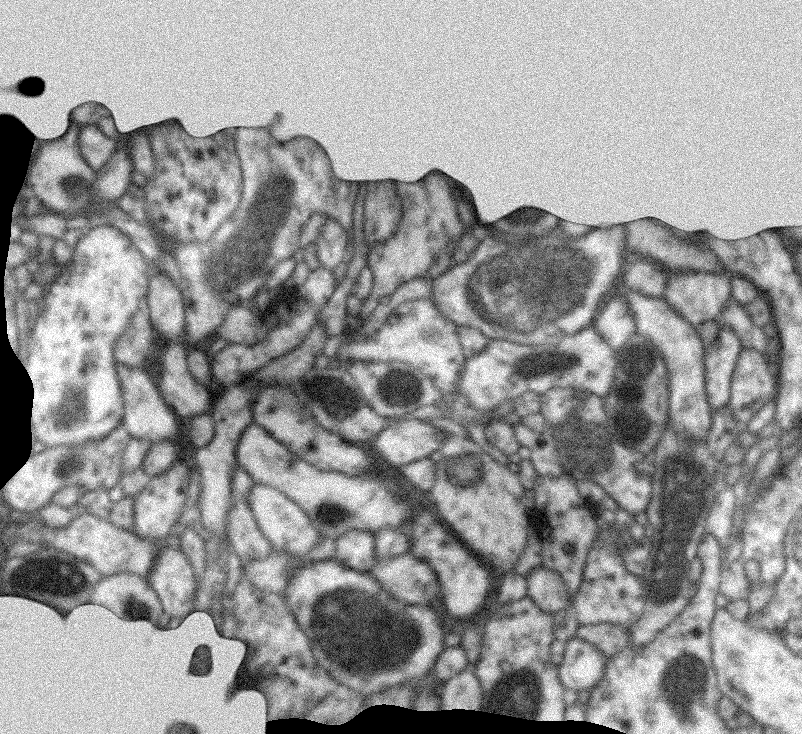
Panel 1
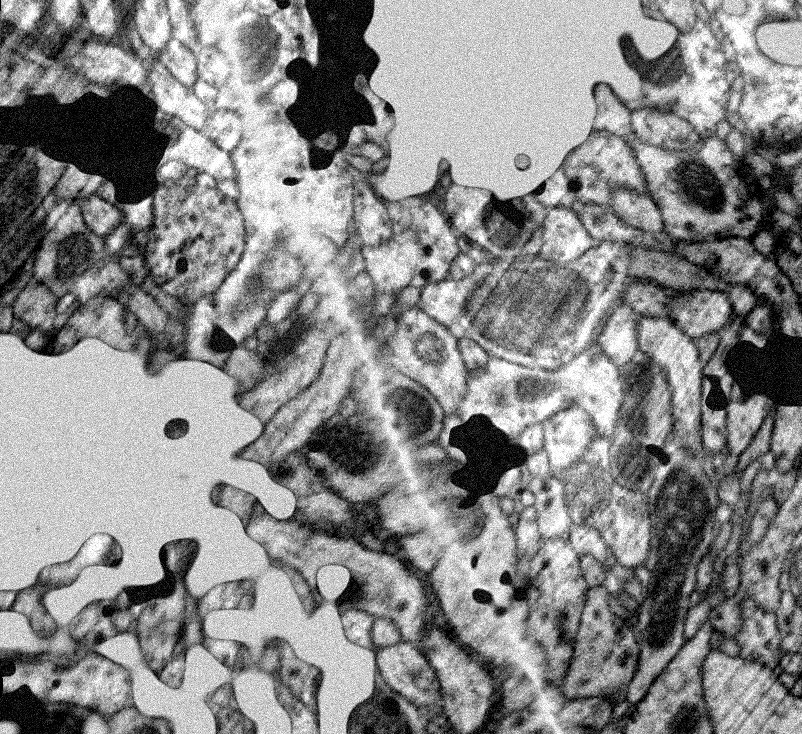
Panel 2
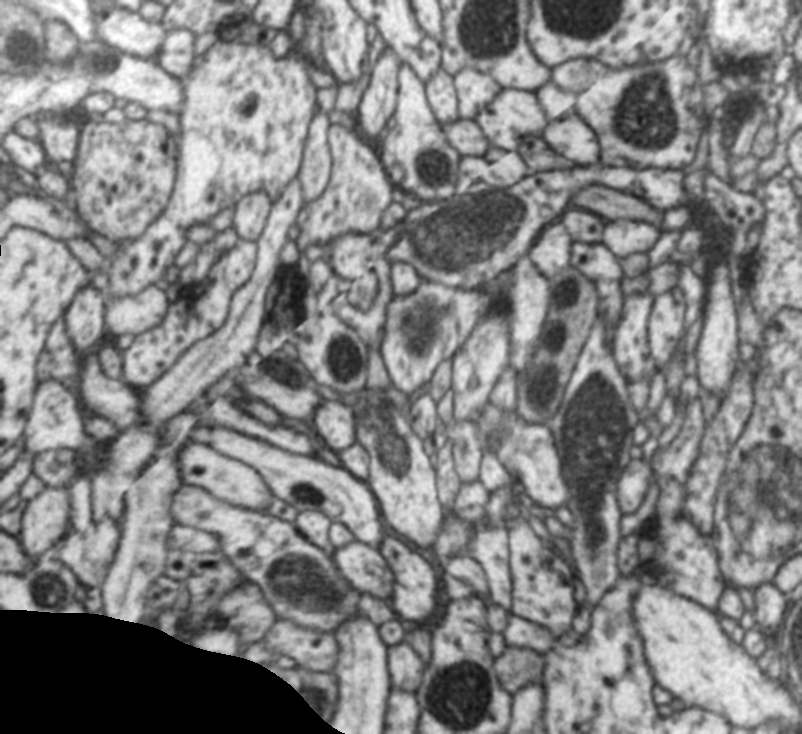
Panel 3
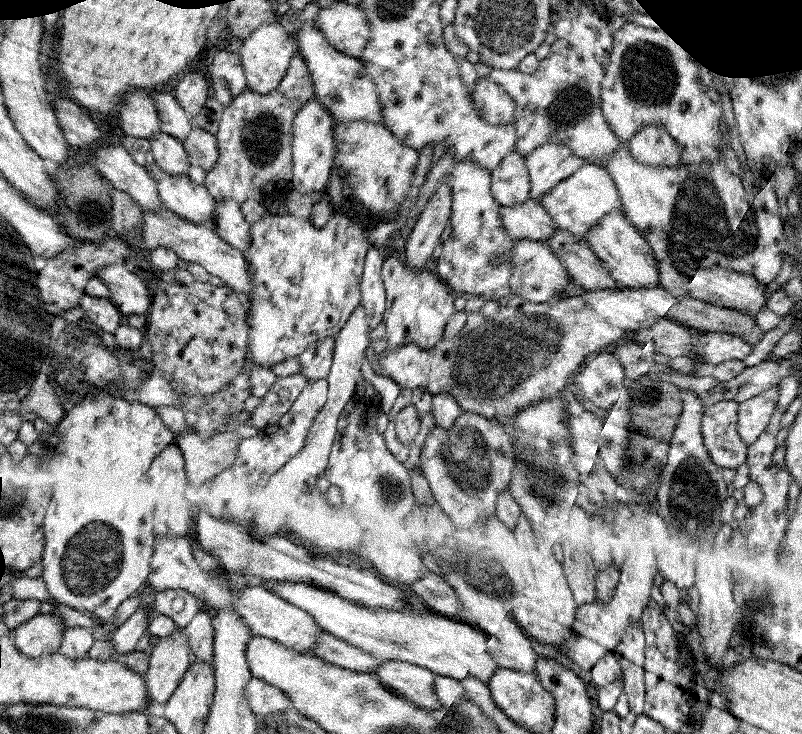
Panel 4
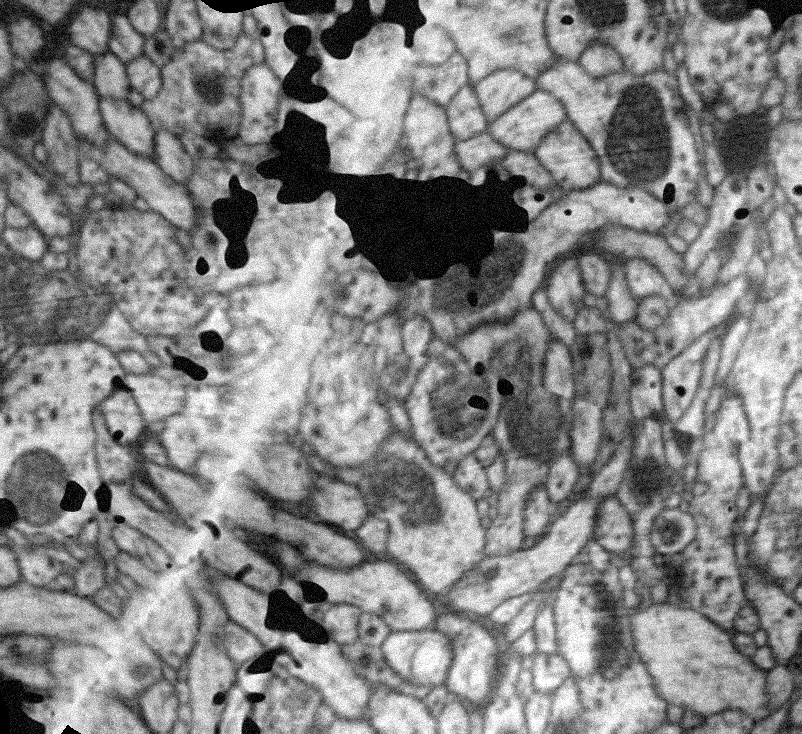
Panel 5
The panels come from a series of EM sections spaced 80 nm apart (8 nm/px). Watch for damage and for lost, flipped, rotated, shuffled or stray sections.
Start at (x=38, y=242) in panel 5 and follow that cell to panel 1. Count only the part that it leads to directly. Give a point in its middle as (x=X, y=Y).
(x=97, y=148)

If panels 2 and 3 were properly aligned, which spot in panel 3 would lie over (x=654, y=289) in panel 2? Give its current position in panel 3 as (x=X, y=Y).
(x=583, y=215)

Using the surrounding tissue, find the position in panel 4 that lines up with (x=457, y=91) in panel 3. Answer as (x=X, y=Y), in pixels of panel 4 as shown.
(x=528, y=177)

